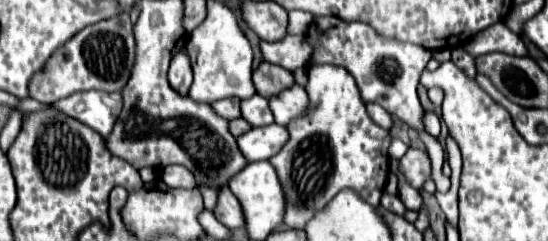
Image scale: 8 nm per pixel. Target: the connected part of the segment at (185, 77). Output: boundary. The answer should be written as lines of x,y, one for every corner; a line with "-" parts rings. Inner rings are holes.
182,46
174,54
168,70
168,80
174,90
178,90
180,94
188,94
188,88
192,84
192,66
190,66
190,56
186,46

